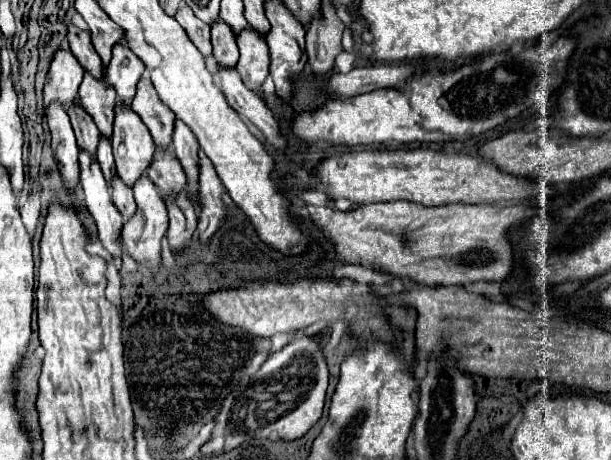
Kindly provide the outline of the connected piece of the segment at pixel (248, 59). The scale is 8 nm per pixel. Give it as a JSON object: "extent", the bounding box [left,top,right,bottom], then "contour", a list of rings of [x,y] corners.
{"extent":[235,29,269,91],"contour":[[[251,29],[251,31],[239,33],[237,45],[241,51],[239,63],[235,67],[237,73],[241,75],[247,89],[261,91],[269,75],[269,51],[267,51],[265,39]]]}

